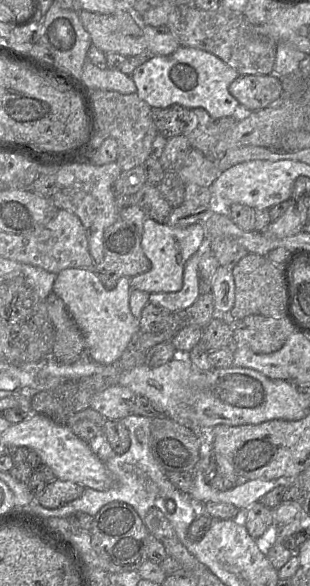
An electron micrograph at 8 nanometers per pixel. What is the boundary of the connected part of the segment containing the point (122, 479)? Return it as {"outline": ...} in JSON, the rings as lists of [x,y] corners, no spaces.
{"outline":[[[128,415],[120,421],[128,429],[130,445],[122,454],[114,453],[105,463],[113,479],[113,485],[104,491],[84,488],[83,493],[73,501],[55,509],[48,509],[40,505],[36,498],[23,508],[43,518],[67,518],[73,513],[84,512],[95,516],[104,505],[118,501],[129,504],[134,508],[139,517],[144,519],[150,508],[159,509],[173,526],[178,539],[185,546],[188,538],[188,528],[200,515],[198,505],[185,494],[178,490],[167,478],[166,471],[155,460],[150,448],[151,418],[142,415]]]}

